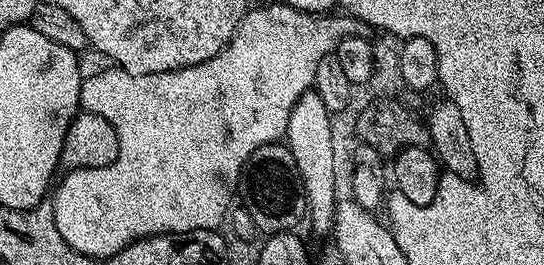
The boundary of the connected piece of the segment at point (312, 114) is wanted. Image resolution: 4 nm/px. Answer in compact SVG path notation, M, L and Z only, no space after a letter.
M307 91L303 95L299 95L299 103L295 103L295 107L291 107L291 119L287 123L283 138L284 144L289 146L291 155L295 155L295 167L299 167L299 175L305 188L307 221L313 224L315 232L325 234L328 234L333 228L333 216L339 200L337 169L333 166L333 121L335 121L334 114L329 113L319 95L314 91Z

